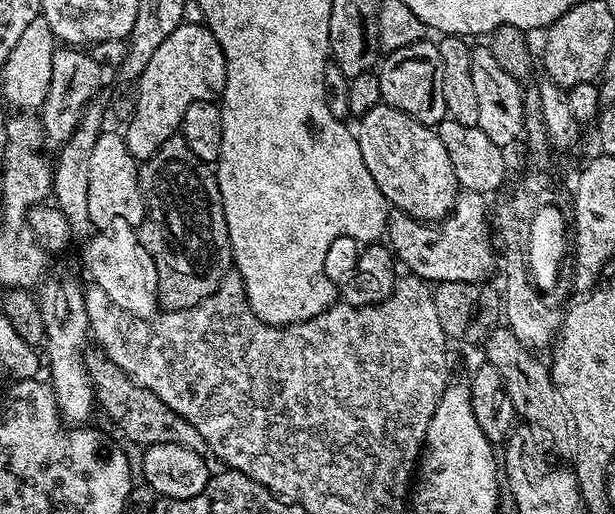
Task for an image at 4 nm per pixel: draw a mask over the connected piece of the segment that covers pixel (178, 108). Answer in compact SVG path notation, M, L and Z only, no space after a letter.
M203 24L179 25L154 51L150 63L146 63L146 71L142 71L135 86L136 106L134 115L126 122L122 136L130 155L143 163L151 159L171 137L177 136L182 115L186 115L186 107L199 101L216 101L223 98L226 87L226 59L218 39Z

